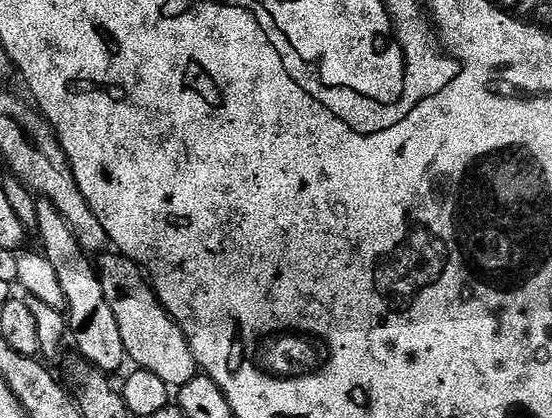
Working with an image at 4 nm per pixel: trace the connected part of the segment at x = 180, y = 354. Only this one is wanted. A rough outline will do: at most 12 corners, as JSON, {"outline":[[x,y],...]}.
{"outline":[[95,265],[128,361],[170,388],[199,373],[140,265]]}

